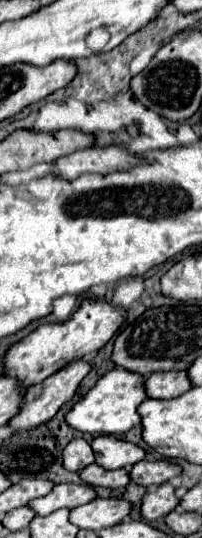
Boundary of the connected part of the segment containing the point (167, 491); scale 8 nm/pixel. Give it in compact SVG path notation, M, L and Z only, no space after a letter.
M165 482L157 490L151 490L145 494L143 504L141 504L141 512L143 512L145 520L153 522L157 518L167 516L171 510L175 510L177 504L179 504L179 498L175 496L175 486Z

